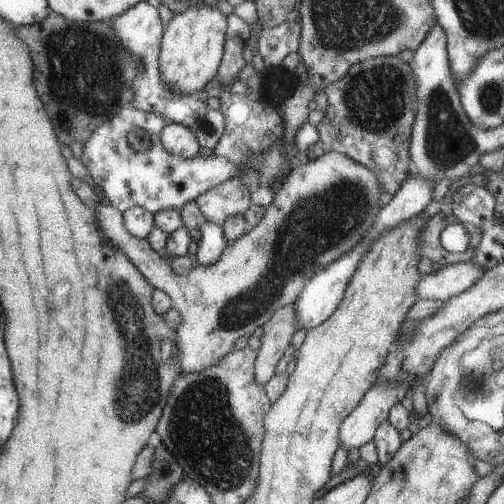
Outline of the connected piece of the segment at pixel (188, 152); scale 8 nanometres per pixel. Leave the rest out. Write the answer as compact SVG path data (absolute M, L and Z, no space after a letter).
M167 123L159 135L162 147L171 154L188 159L197 155L199 145L193 131L181 123Z

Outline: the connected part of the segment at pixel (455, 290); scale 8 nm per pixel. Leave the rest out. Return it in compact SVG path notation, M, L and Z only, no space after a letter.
M470 260L445 265L436 271L420 275L415 285L416 295L419 299L446 301L467 290L484 272Z

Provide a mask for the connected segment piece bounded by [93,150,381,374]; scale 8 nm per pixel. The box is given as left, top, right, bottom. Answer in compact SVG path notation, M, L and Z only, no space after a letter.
M325 151L316 159L296 164L282 178L271 202L264 208L261 220L233 242L226 242L220 257L209 266L197 265L187 274L176 275L170 263L157 254L146 239L132 237L122 223L122 212L108 202L94 206L96 224L143 275L152 288L163 290L170 298L170 306L180 314L180 325L175 330L178 350L178 374L196 373L207 368L229 351L240 336L249 336L257 327L262 327L277 309L292 304L313 276L314 267L327 265L350 251L367 233L380 207L377 198L381 193L377 177L371 169L355 162L337 151Z

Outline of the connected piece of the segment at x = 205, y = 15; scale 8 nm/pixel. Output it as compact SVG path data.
M193 5L174 14L160 40L158 69L163 85L172 95L198 94L216 76L223 51L226 16L209 5Z

